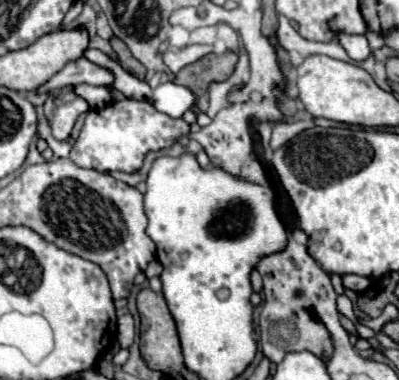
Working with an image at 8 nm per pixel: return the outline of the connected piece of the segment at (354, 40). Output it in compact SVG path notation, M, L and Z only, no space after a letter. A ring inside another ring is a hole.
M340 35L338 43L354 61L364 61L370 55L370 47L364 35Z

